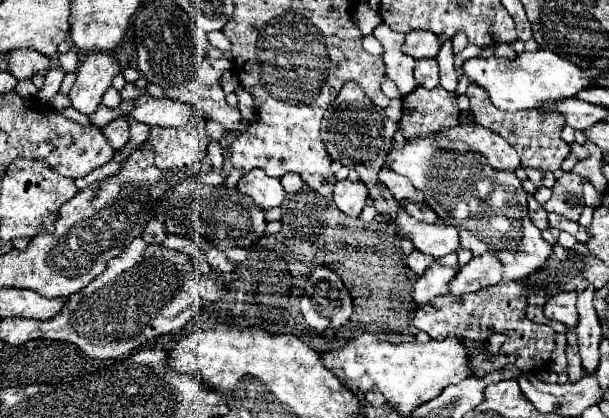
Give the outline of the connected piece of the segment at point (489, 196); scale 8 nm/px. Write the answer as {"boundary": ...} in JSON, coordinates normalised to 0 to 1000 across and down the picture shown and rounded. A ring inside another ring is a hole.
{"boundary":[[[685,328],[685,333],[672,333],[668,347],[665,347],[658,361],[649,361],[649,356],[642,352],[639,380],[642,380],[642,404],[652,409],[652,414],[658,414],[658,419],[665,419],[665,423],[681,443],[681,452],[695,457],[698,471],[701,471],[701,481],[704,481],[704,490],[711,495],[711,505],[718,505],[718,514],[727,519],[731,533],[750,543],[754,572],[757,572],[754,596],[773,600],[780,615],[796,610],[796,605],[813,610],[813,615],[819,620],[819,629],[823,629],[823,639],[826,639],[826,667],[846,667],[846,672],[865,667],[865,663],[878,658],[882,648],[888,648],[892,634],[901,624],[901,615],[908,610],[908,586],[901,586],[901,581],[888,567],[888,553],[875,538],[875,529],[872,529],[872,519],[869,519],[869,510],[865,510],[865,462],[862,462],[862,452],[856,447],[856,433],[846,423],[846,414],[829,414],[829,409],[813,409],[813,404],[806,404],[806,400],[796,390],[796,376],[793,376],[790,366],[777,361],[773,352],[767,352],[764,342],[744,342],[744,337],[734,337],[734,333],[711,333],[711,328]]]}

